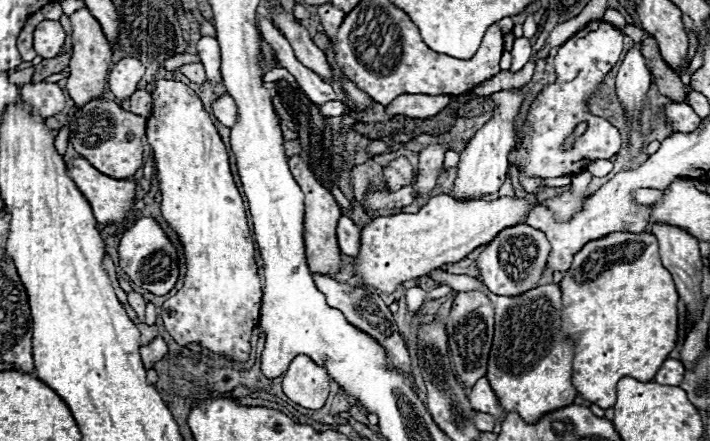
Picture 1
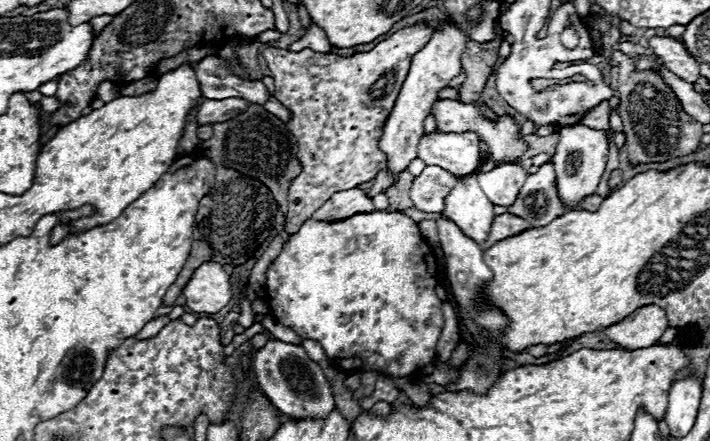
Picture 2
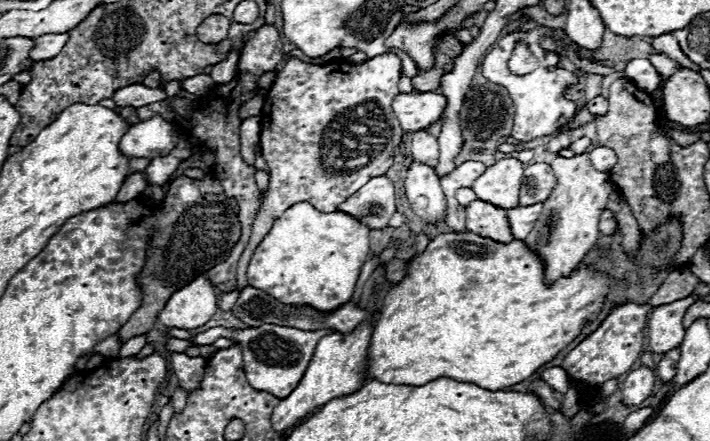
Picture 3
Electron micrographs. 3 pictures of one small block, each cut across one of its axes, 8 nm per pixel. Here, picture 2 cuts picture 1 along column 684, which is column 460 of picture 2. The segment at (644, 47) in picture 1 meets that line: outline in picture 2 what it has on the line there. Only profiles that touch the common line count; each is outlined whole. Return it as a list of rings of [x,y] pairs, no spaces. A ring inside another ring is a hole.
[[[494,38],[490,42],[474,42],[466,40],[466,48],[462,52],[462,70],[466,72],[466,80],[460,86],[460,100],[462,102],[478,102],[482,98],[484,86],[492,68],[498,62],[498,48],[502,38]]]

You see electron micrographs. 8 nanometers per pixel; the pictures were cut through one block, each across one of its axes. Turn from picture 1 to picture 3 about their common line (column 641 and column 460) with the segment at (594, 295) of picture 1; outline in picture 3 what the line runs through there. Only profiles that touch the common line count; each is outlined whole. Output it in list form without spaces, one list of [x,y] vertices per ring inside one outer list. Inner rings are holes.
[[[472,232],[438,234],[422,254],[408,260],[406,276],[386,292],[368,344],[364,378],[384,384],[420,386],[446,376],[474,382],[488,390],[502,390],[526,380],[568,346],[586,320],[600,314],[610,288],[606,274],[592,272],[586,266],[580,266],[568,278],[560,278],[552,288],[542,284],[542,274],[542,262],[520,240],[500,244]]]

